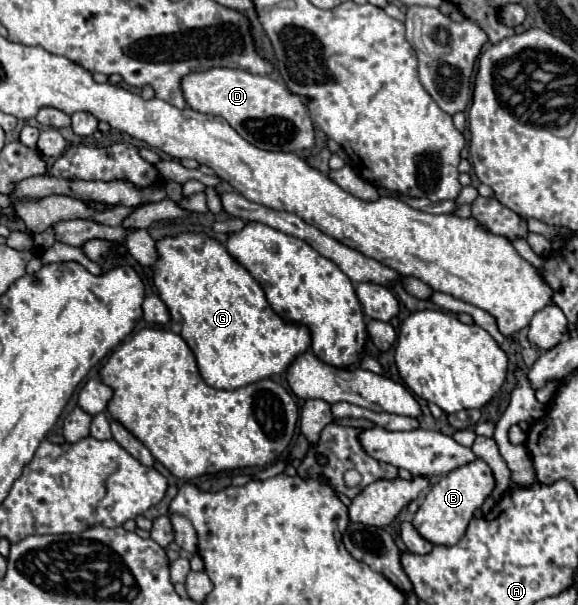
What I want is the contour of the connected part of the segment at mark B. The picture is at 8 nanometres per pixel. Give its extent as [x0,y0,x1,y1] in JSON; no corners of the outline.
[413,459,495,545]

